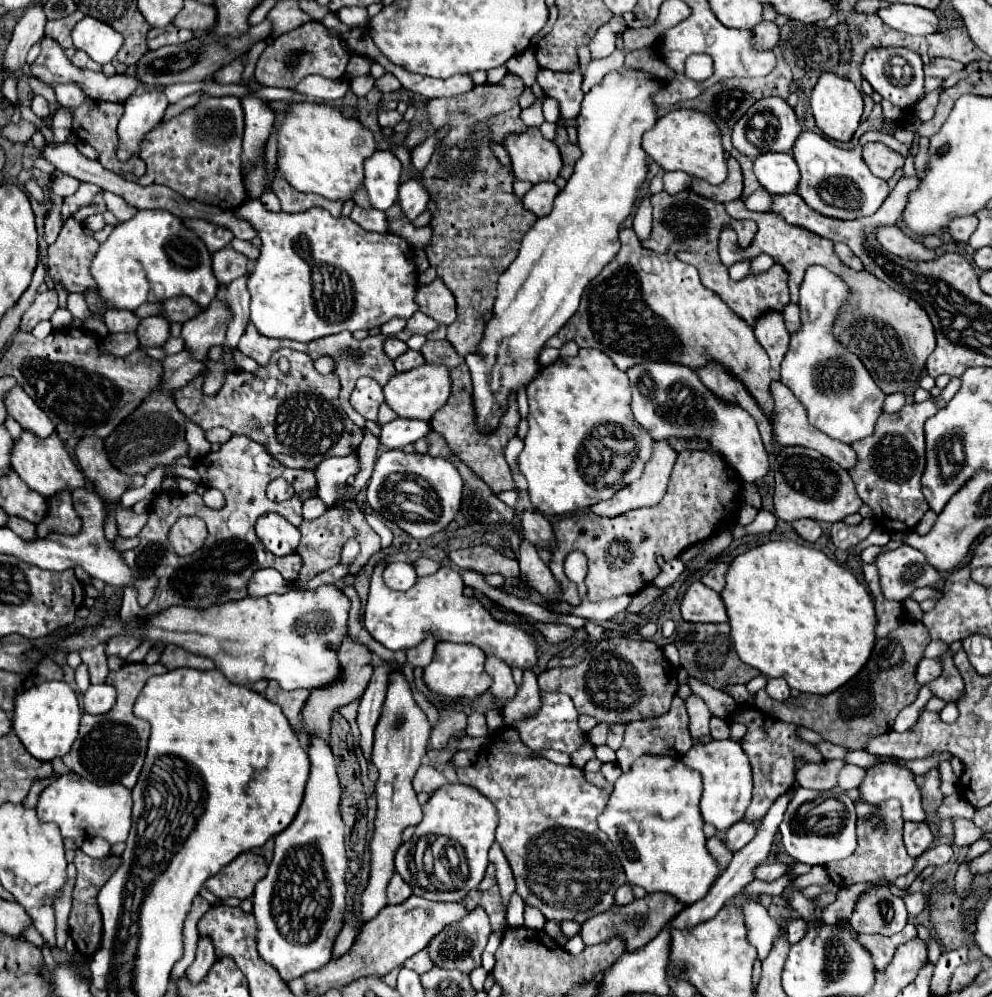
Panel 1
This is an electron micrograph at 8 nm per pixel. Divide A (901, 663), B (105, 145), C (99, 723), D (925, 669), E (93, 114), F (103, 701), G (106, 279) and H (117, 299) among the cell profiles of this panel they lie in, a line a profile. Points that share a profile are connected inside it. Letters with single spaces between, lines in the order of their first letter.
A
B E
C
D
F
G H

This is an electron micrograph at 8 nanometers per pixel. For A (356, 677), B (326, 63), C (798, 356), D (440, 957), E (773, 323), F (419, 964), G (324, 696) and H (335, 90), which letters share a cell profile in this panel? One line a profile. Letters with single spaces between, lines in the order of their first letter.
A G
B
C
D
E
F
H

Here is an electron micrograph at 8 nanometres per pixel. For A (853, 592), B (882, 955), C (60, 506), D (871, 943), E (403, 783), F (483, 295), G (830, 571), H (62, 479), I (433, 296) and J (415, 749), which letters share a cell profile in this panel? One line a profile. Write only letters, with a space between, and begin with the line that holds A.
A G
B D
C
E J
F
H
I

